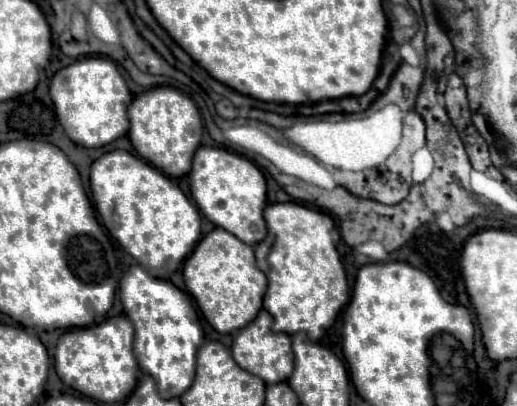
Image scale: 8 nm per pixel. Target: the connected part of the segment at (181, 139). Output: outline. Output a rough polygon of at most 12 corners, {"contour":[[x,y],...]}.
{"contour":[[169,86],[131,102],[129,140],[169,178],[189,174],[203,134]]}

